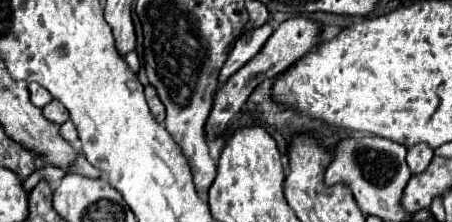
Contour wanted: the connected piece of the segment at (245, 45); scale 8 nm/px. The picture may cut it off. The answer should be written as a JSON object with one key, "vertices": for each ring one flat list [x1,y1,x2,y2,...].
{"vertices":[[265,23,265,25,257,27,257,29,249,29,249,33,245,33,245,37,241,37,235,43,233,51,229,53,229,59,225,61,225,65,221,69,221,75,219,75,221,85,261,51,261,47,271,37,271,33,273,33,273,27,269,23]]}

